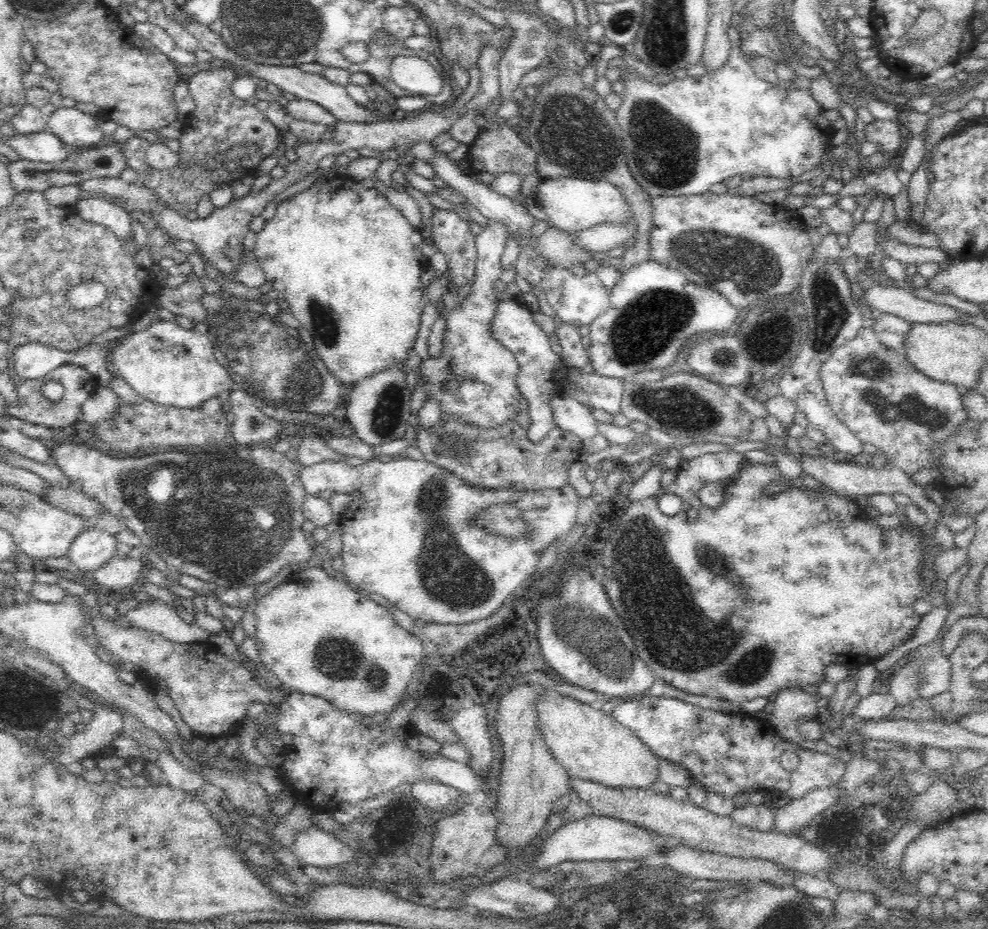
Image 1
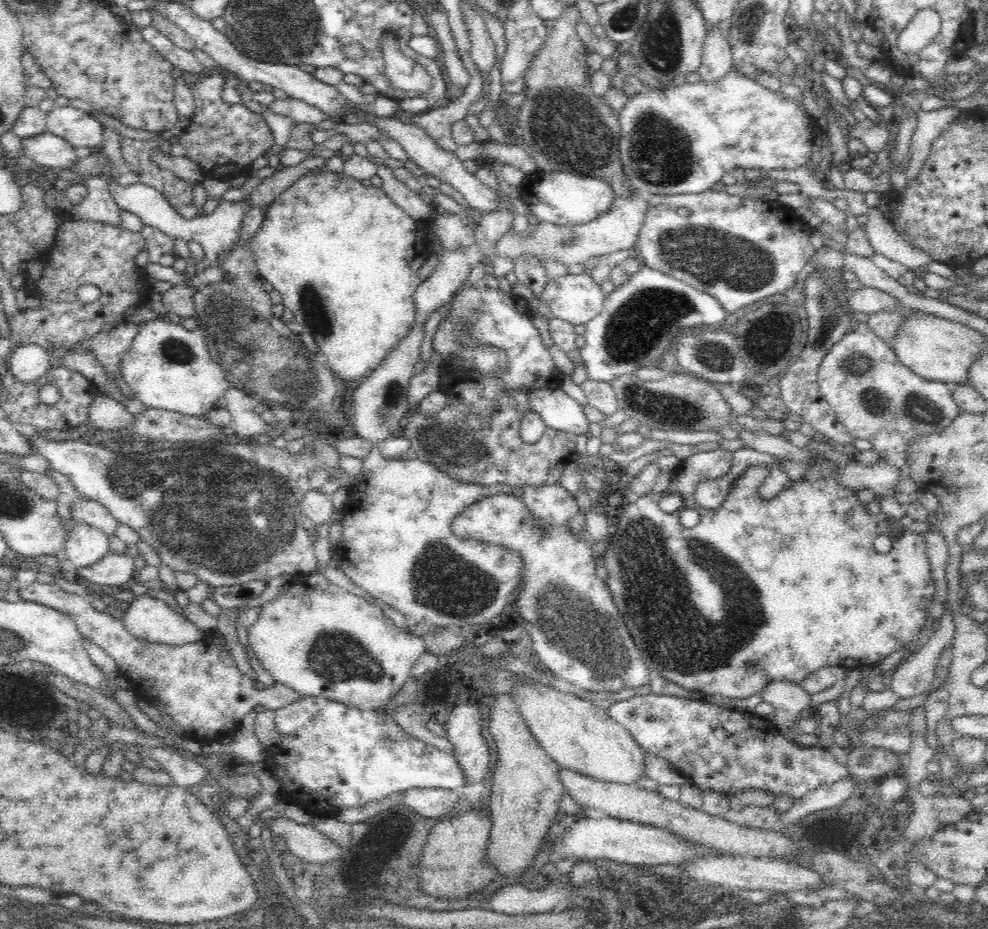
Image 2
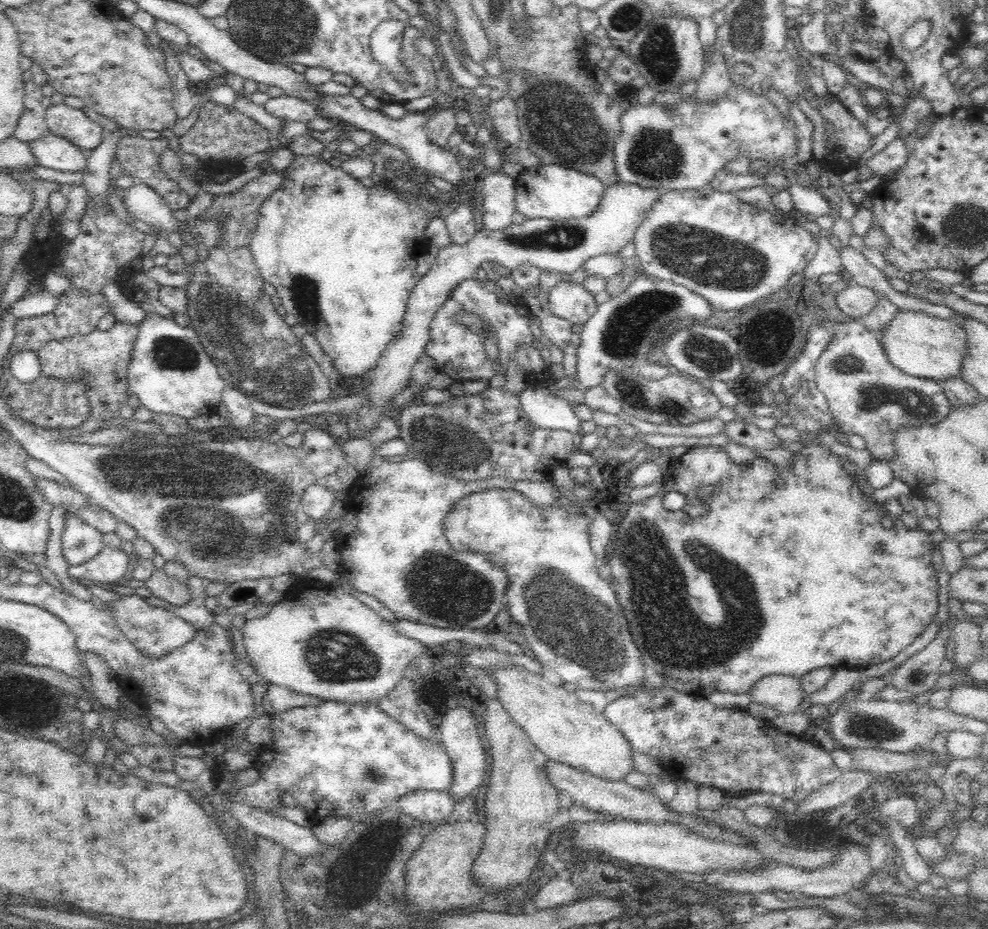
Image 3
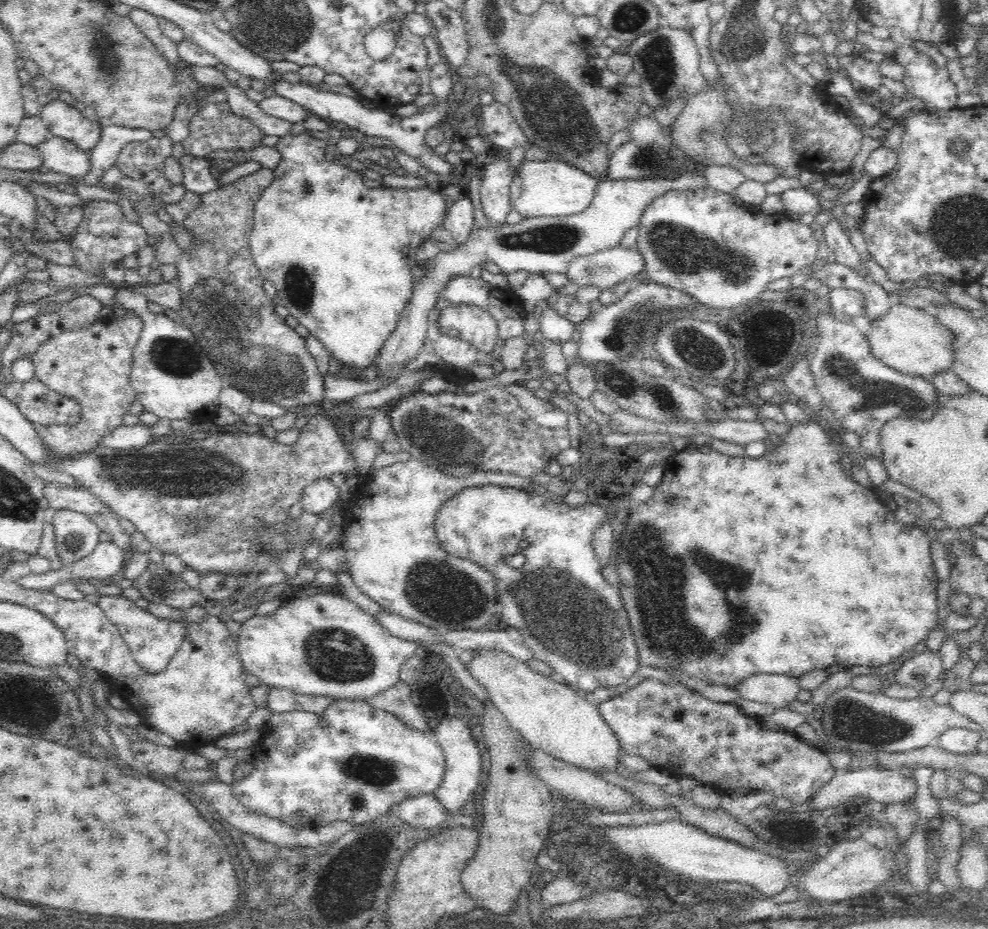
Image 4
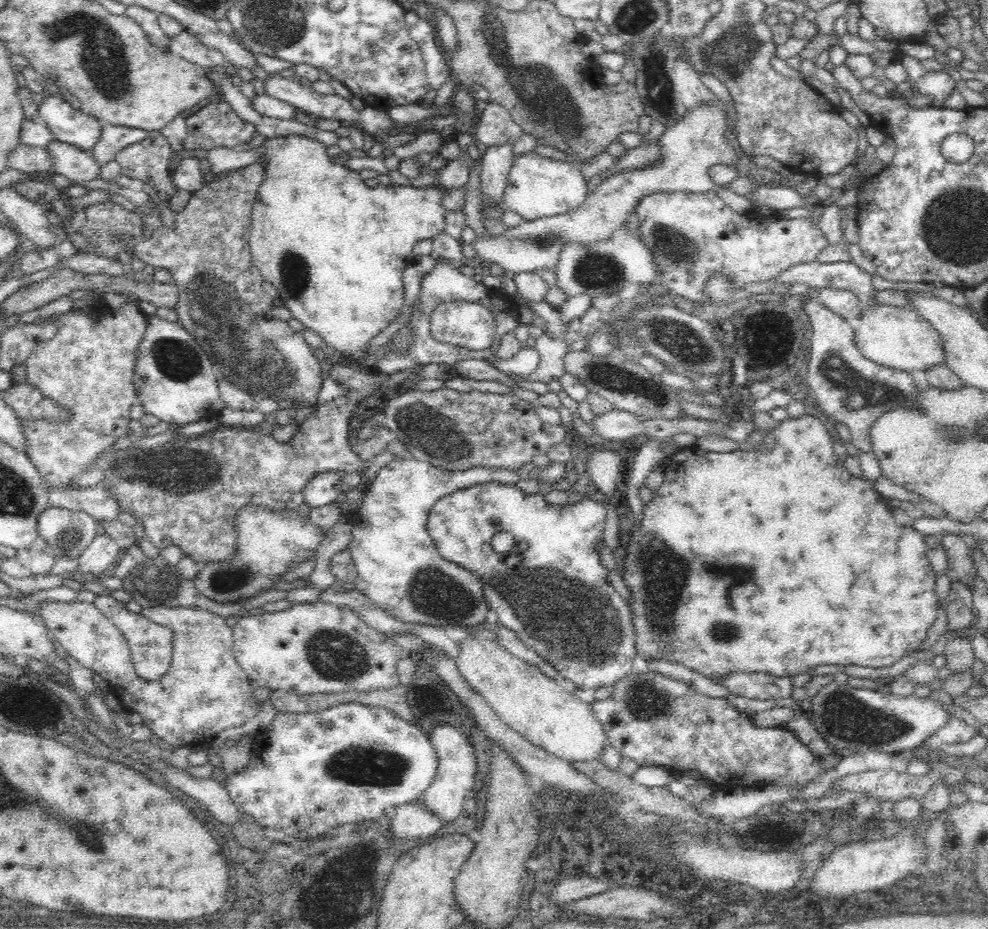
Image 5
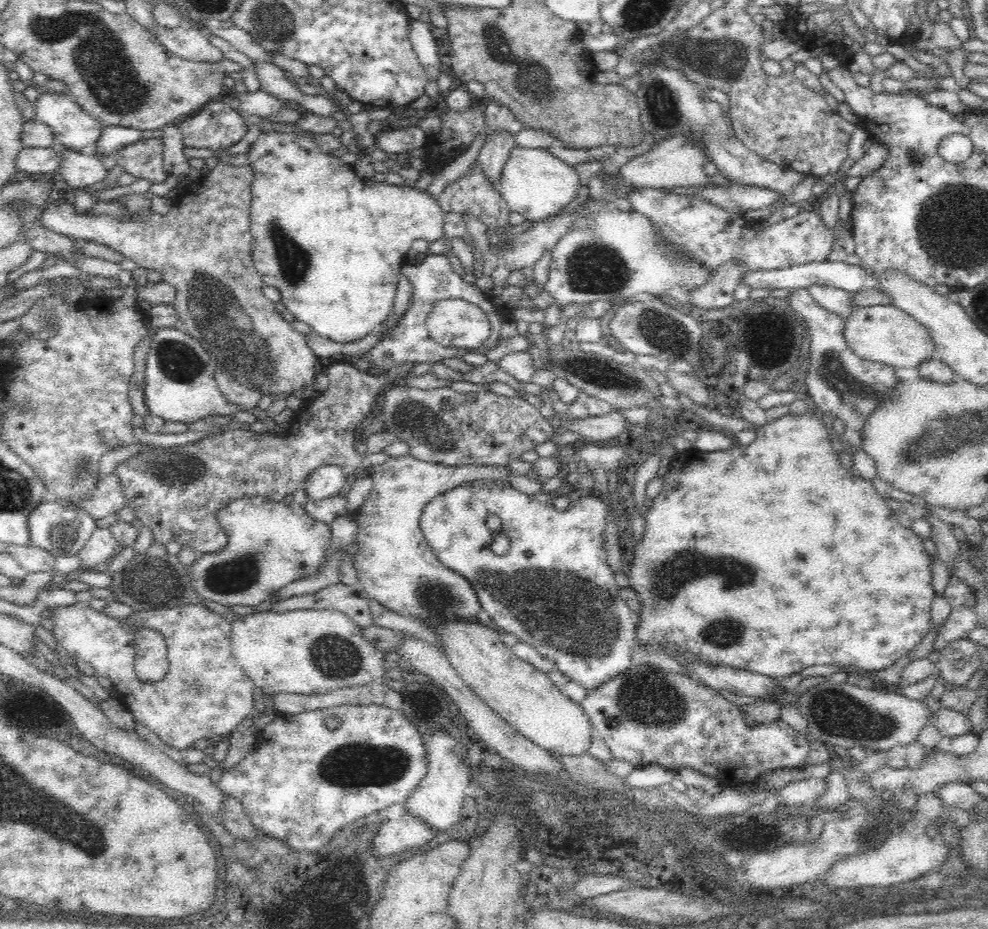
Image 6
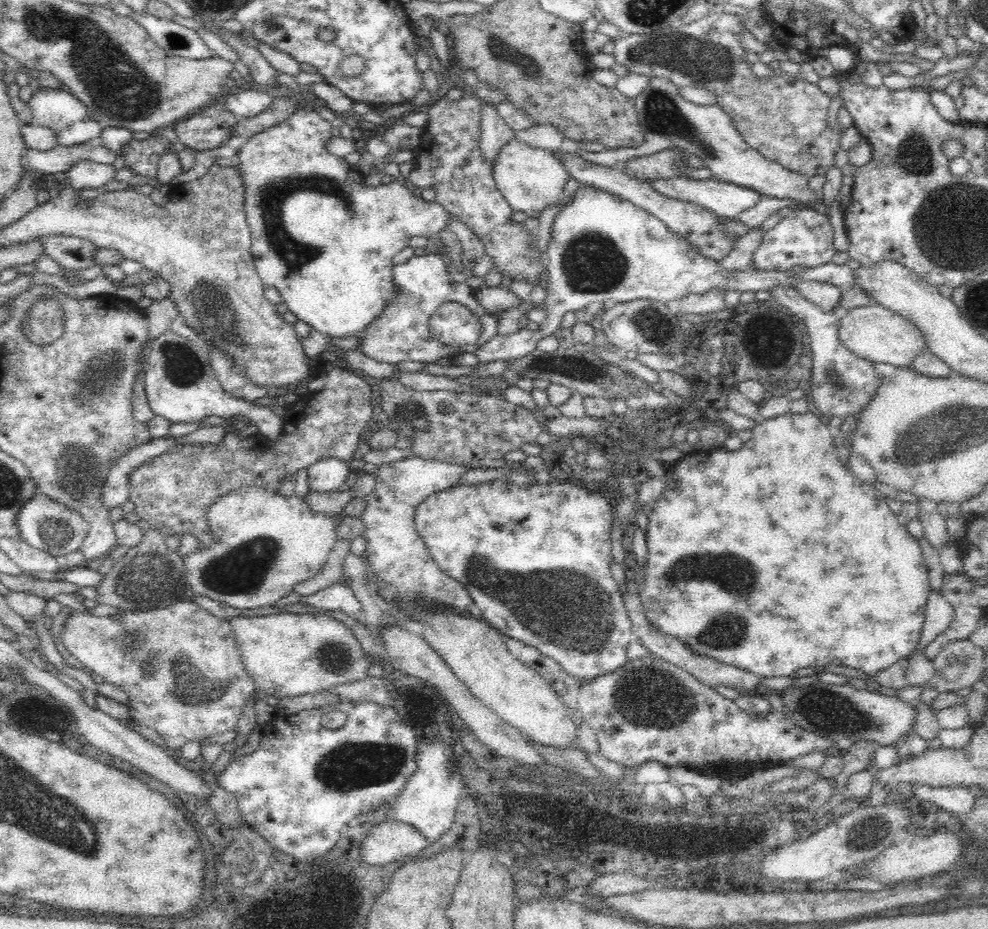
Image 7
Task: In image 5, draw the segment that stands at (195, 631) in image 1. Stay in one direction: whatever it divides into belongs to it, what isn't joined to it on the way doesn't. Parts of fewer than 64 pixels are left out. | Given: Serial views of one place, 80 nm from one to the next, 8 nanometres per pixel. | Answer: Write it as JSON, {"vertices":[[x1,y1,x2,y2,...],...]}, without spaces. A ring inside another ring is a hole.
{"vertices":[[98,595,95,599,96,608,112,622,120,630,126,644,128,645,131,660,134,663,135,671,140,678,146,680,155,680,160,678,162,674,166,674,170,668,173,646,175,641,175,632,160,624,154,623,148,617,144,617,141,612,132,612,126,606,126,603,115,599,112,595]]}

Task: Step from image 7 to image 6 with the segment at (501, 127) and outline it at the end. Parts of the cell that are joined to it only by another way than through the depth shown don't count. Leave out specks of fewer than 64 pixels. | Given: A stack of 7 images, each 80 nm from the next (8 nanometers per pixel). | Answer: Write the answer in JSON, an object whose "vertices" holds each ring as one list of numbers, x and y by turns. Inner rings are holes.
{"vertices":[[506,131,497,133,488,137,488,142,480,150,477,160,482,173,488,177,492,187,499,192,502,171,515,148,515,137,507,134]]}

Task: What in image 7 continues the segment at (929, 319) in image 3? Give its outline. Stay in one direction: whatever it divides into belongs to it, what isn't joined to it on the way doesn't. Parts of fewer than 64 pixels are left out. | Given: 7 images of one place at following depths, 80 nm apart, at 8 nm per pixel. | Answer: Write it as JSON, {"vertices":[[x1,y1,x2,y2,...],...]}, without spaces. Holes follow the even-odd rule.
{"vertices":[[880,305,856,307,840,319,840,342,858,358,874,363,911,369,914,359,927,348,922,331,909,318]]}

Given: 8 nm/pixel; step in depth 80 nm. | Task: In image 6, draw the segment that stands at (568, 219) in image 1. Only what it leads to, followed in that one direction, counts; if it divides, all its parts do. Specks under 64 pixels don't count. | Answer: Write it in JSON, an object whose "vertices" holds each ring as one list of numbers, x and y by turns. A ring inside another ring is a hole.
{"vertices":[[514,148,502,171,500,196,510,213,522,215,533,224,556,215,576,200,582,187,574,166,570,166,542,149]]}

